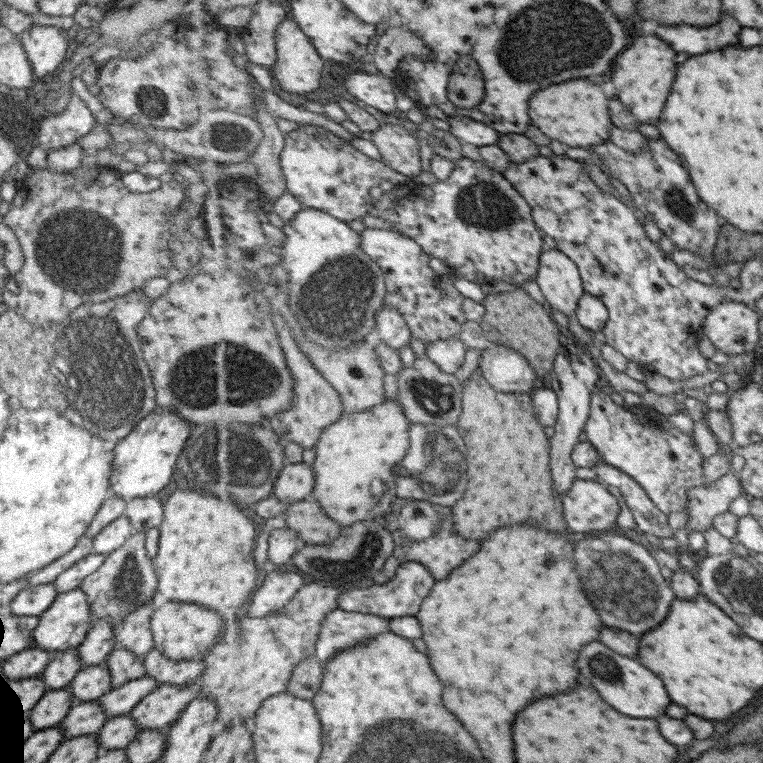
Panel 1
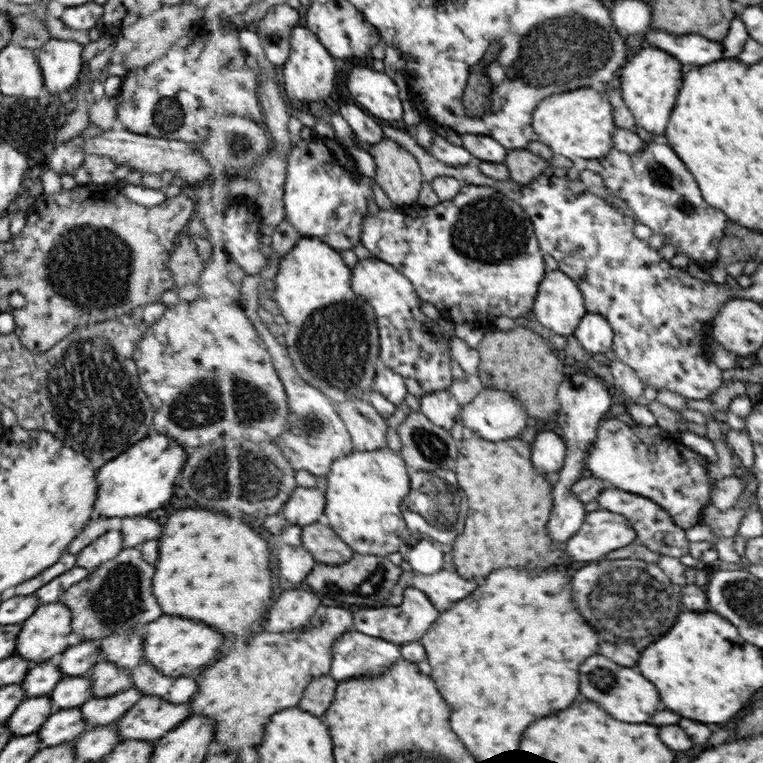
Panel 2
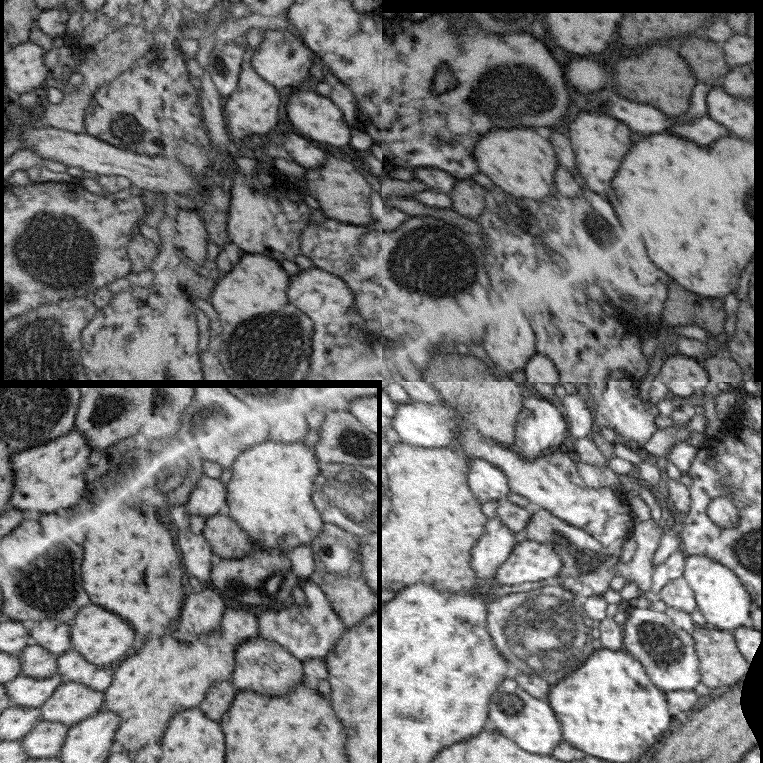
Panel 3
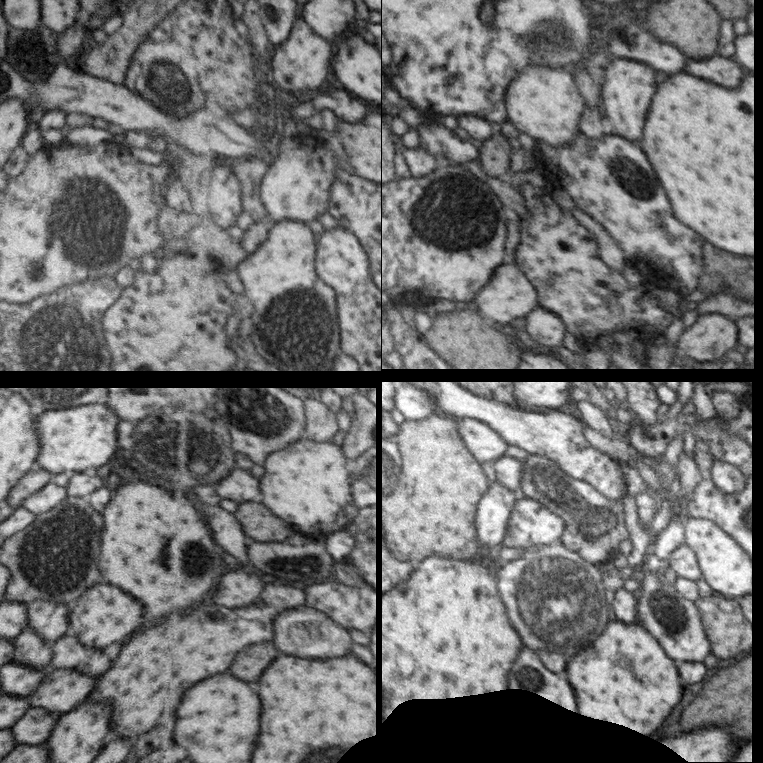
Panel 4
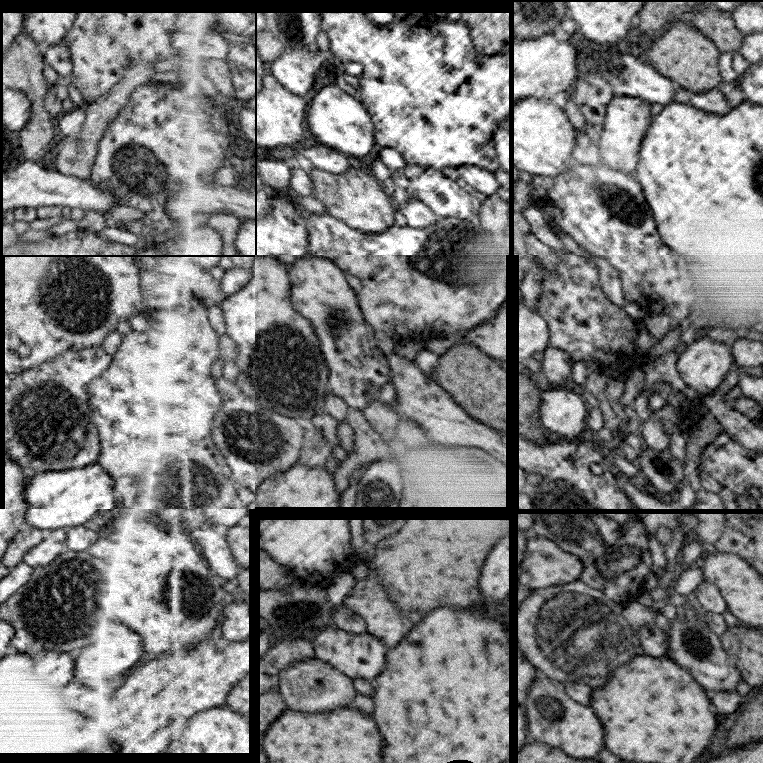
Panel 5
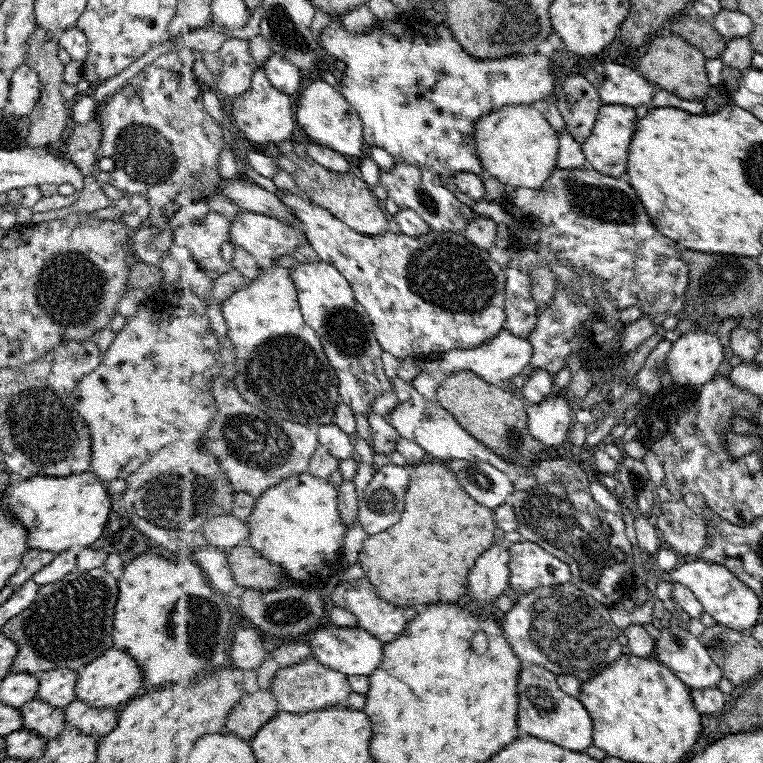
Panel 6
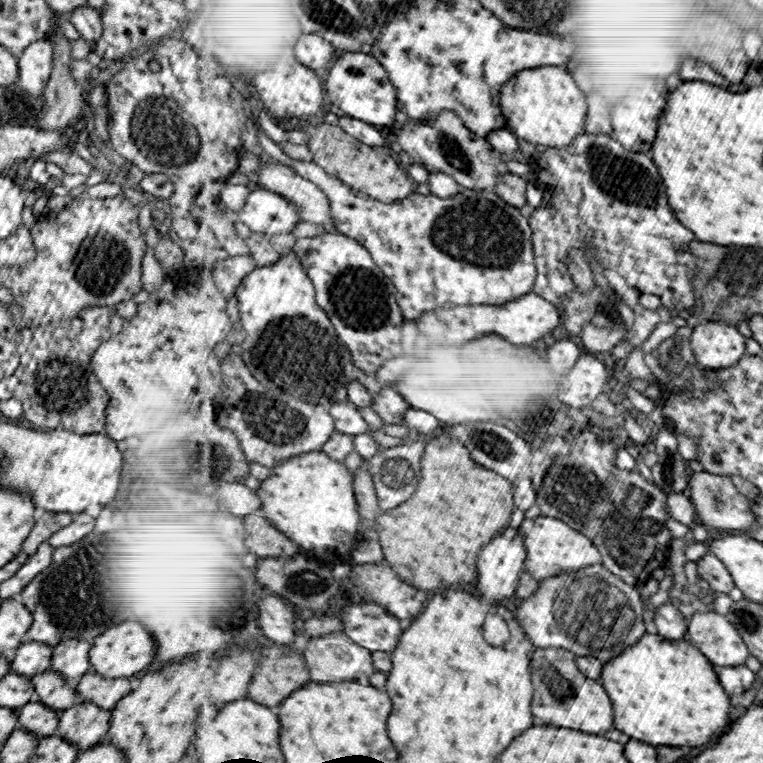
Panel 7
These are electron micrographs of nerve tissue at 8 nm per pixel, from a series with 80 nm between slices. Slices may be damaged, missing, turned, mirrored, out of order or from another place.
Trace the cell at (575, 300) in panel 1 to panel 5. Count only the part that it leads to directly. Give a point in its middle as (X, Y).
(529, 332)

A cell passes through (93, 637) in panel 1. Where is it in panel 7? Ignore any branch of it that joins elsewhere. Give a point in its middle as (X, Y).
(32, 659)

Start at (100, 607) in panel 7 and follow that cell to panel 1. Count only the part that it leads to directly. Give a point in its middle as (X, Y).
(124, 581)

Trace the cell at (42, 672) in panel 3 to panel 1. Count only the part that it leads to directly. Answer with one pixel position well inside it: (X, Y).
(123, 667)

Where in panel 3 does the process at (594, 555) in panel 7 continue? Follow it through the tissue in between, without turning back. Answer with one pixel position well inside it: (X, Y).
(532, 562)

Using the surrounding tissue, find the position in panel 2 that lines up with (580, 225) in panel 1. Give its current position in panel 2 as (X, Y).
(584, 240)

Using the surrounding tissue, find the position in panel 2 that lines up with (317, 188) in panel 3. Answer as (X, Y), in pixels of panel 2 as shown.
(369, 164)

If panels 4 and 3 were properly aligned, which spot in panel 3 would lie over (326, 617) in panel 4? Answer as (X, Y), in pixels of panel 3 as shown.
(283, 651)

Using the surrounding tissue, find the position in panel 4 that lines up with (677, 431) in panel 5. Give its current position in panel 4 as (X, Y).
(667, 408)

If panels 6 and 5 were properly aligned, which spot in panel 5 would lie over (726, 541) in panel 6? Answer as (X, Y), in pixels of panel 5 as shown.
(750, 535)

